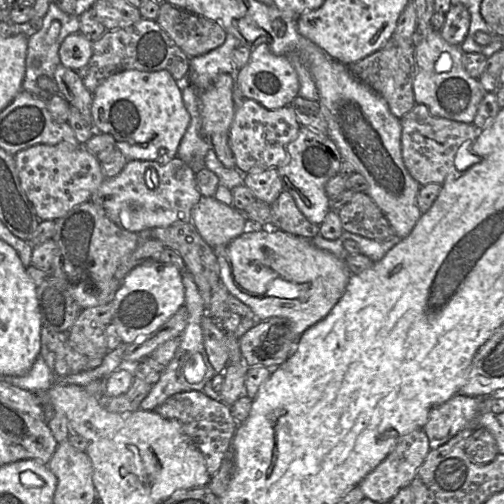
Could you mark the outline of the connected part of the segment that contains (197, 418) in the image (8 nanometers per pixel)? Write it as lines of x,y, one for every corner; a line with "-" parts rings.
203,391
180,392
169,397
165,402
157,406
154,411
166,419
174,419
183,425
183,429
195,442
202,453
207,472
214,476
220,469
221,463
236,430
236,420
230,412
230,406
223,401
214,400

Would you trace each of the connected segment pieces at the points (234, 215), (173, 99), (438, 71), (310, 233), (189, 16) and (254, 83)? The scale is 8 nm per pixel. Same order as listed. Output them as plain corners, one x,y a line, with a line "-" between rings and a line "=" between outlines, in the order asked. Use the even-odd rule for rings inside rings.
202,196
192,209
191,222
209,246
226,245
246,232
247,217
215,197
=
125,70
109,76
93,92
94,128
110,134
129,160
151,160
165,165
177,157
181,139
190,124
182,84
168,70
=
435,29
425,37
419,37
416,31
413,91
415,102
426,105
433,116
471,124
487,92
479,79
472,78
465,70
464,53
460,45
448,43
=
284,189
272,203
272,226
275,228
312,239
320,234
320,226
310,222
298,209
291,194
=
168,1
160,4
156,22
190,58
221,46
227,35
217,22
=
266,43
251,50
248,63
236,71
235,79
244,98
255,100
269,110
288,106
298,96
298,75
288,57
273,54

